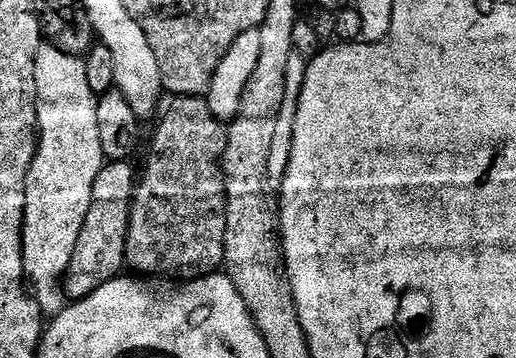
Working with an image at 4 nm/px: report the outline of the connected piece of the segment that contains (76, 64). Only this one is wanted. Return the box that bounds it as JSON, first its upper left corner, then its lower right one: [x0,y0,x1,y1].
[22,42,104,318]

